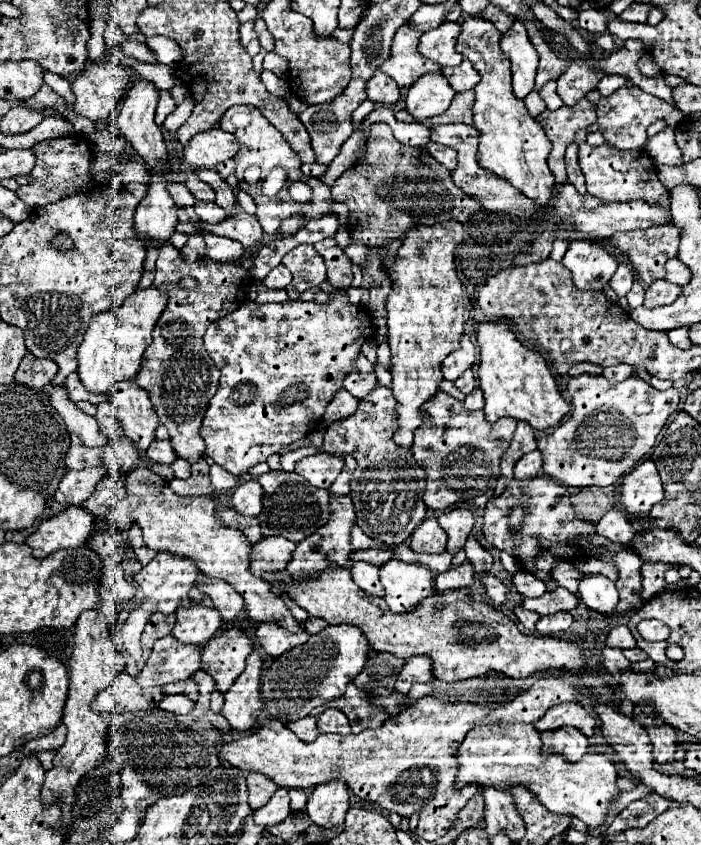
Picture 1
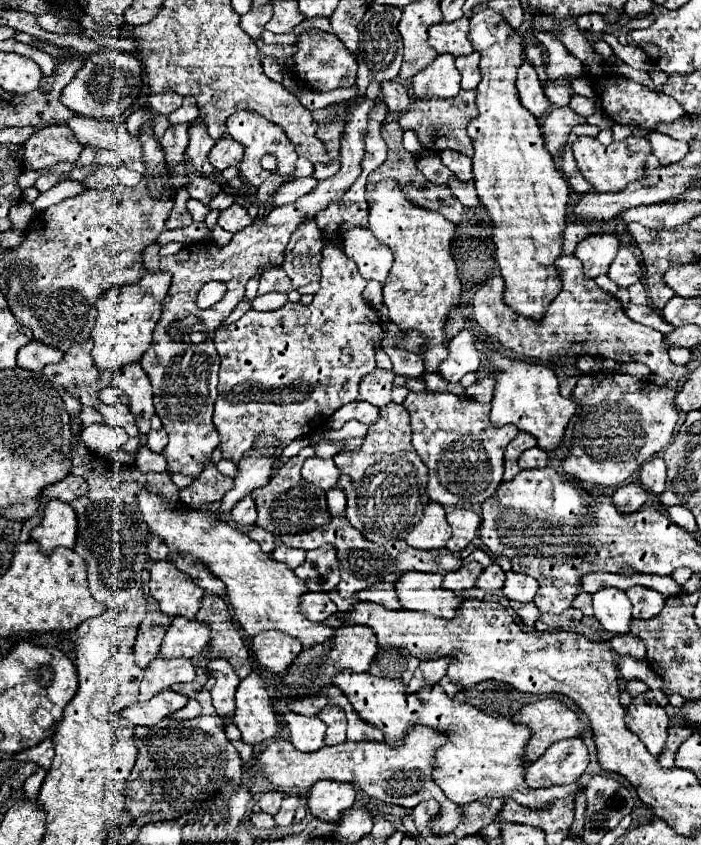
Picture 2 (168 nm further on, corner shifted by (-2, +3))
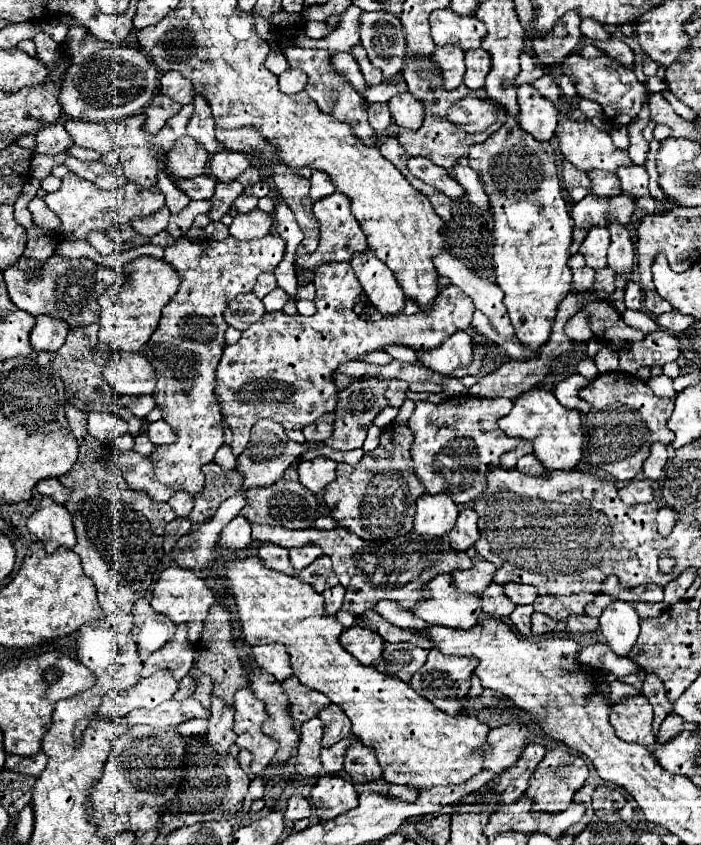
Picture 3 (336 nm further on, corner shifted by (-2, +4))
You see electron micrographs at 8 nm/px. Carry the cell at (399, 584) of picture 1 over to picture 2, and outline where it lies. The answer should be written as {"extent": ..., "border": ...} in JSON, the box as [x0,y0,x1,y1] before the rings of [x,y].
{"extent":[396,573,464,619],"border":[[[406,573],[406,577],[400,577],[396,593],[402,607],[442,619],[454,619],[464,599],[444,589],[442,579],[444,577],[434,573]]]}

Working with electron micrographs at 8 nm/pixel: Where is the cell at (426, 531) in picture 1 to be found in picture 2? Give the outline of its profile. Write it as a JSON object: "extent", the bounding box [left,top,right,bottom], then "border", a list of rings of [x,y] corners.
{"extent":[406,501,452,549],"border":[[[430,501],[420,523],[408,533],[406,543],[418,549],[440,549],[446,547],[450,531],[452,529],[446,521],[446,509],[440,503]]]}

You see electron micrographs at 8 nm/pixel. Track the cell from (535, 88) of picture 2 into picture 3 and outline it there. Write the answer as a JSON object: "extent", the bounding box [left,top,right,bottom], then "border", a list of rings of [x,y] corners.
{"extent":[518,84,558,140],"border":[[[522,84],[518,88],[518,106],[520,128],[530,132],[536,140],[550,140],[558,124],[556,106],[540,96],[532,84]]]}

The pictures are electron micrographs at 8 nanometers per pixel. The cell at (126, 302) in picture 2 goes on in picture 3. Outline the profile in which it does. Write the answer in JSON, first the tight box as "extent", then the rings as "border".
{"extent":[98,256,180,354],"border":[[[140,256],[122,268],[126,274],[126,284],[110,286],[98,296],[100,304],[100,330],[98,340],[110,346],[116,352],[136,354],[142,352],[144,344],[150,340],[152,332],[158,326],[160,310],[170,302],[180,286],[180,276],[164,260],[152,256]]]}

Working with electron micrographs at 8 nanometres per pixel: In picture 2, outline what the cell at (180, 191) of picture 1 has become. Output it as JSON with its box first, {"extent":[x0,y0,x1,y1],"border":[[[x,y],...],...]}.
{"extent":[188,199,210,221],"border":[[[188,199],[188,211],[190,211],[190,215],[192,215],[192,219],[194,221],[204,221],[206,219],[206,215],[210,213],[210,209],[204,205],[204,203],[200,203],[200,201],[192,201],[192,199]]]}

